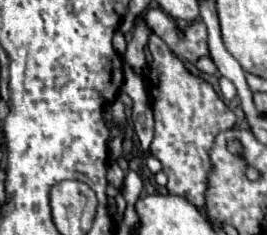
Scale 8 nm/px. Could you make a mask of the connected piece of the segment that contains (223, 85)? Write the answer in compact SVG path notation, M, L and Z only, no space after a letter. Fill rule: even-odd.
M220 77L220 79L218 79L218 85L220 85L220 93L222 93L222 97L224 97L226 101L232 101L232 99L236 97L236 87L234 87L232 81L228 81L226 77Z

